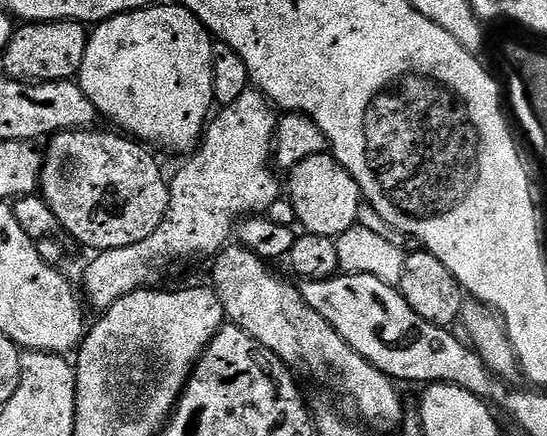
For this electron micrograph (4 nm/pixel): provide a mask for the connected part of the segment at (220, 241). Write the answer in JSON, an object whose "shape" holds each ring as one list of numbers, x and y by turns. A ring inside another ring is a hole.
{"shape":[[249,88,246,92,242,92,242,96,238,96,238,100,234,100,234,104,223,107,215,117,209,121,203,139,199,146,196,147,194,153,187,159,188,162,176,175,171,175,170,185,168,187,168,211,162,220,162,224,158,224,158,232,154,232,154,236,146,236,146,240,142,240,138,244,130,244,130,248,114,248,113,250,102,250,91,255,92,259,88,262,88,267,84,270,84,290,82,286,82,294,86,299,87,305,96,309,96,312,103,312,109,310,118,300,122,300,122,296,126,296,130,292,147,287,148,282,152,278,152,274,159,272,163,266,168,266,171,262,180,262,183,258,200,258,203,254,215,256,229,245,230,239,233,237,234,231,238,223,249,216,263,215,269,208,270,204,274,204,276,198,281,197,282,182,272,175,274,171,274,163,272,160,272,139,276,136,276,124,278,121,277,111,274,109,271,102,255,88]]}

